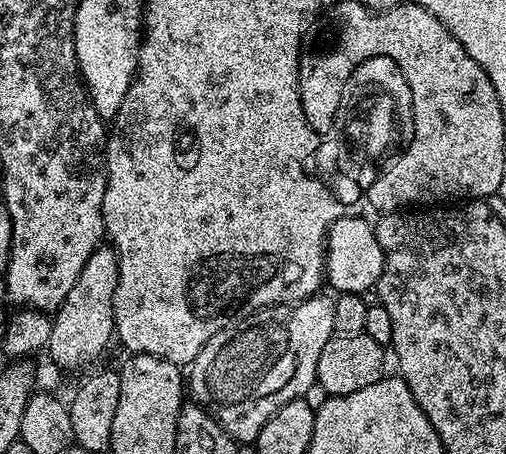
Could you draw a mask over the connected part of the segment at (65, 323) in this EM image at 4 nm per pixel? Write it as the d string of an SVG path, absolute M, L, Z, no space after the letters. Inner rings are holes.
M100 246L89 256L85 262L81 274L73 287L70 288L68 296L54 311L52 317L52 328L50 339L47 341L46 351L52 360L61 368L73 370L81 368L95 361L105 350L107 344L112 342L115 328L115 296L117 280L119 279L119 258L114 249L109 246Z

